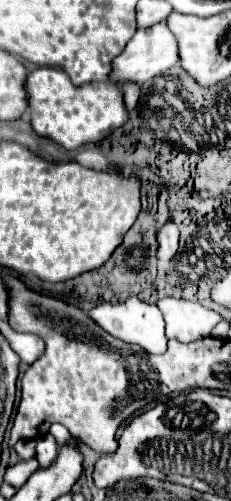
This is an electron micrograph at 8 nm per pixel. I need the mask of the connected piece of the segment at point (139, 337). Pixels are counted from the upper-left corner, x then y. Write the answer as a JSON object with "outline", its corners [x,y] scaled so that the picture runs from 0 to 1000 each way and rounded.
{"outline":[[[593,591],[550,595],[541,603],[515,607],[437,607],[411,611],[403,619],[385,619],[385,631],[481,671],[532,679],[532,683],[567,683],[567,687],[602,687],[610,695],[628,695],[654,707],[706,707],[723,695],[723,675],[714,675],[714,647],[706,647],[706,631],[697,619],[671,607],[636,607],[610,603]]]}

